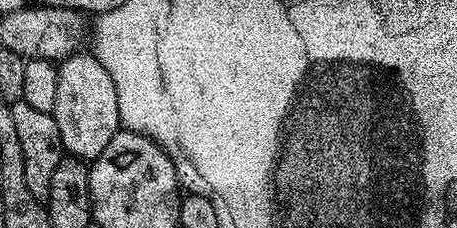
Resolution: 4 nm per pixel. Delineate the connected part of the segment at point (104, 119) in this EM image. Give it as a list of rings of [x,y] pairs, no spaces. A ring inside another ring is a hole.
[[[78,53],[70,59],[60,60],[59,93],[55,97],[53,116],[59,125],[62,148],[72,158],[92,161],[107,149],[111,137],[122,130],[119,117],[119,97],[115,97],[115,81],[98,61],[96,54]]]

